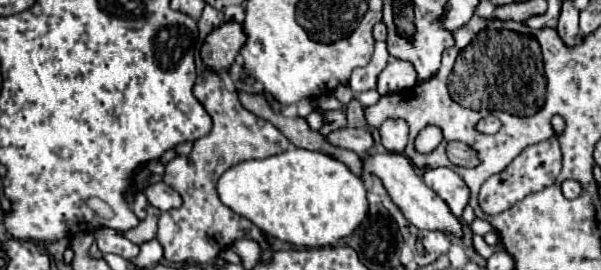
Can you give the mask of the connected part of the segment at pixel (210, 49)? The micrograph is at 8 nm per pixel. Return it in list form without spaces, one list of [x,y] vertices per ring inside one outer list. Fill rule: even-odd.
[[[228,20],[206,36],[202,50],[200,50],[202,60],[214,72],[228,70],[236,54],[244,46],[244,42],[246,42],[246,32],[242,24],[238,24],[236,20]]]

